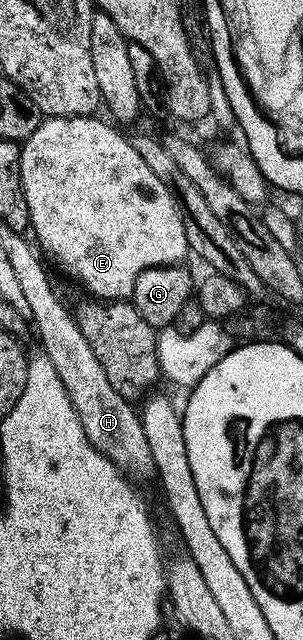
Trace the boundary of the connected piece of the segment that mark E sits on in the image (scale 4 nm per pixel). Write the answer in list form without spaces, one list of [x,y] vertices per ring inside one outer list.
[[[95,115],[91,116],[49,116],[41,119],[38,130],[30,134],[20,144],[20,173],[22,174],[22,190],[26,194],[26,206],[30,210],[32,219],[30,228],[36,231],[35,243],[45,253],[56,259],[56,264],[64,272],[69,272],[76,280],[81,280],[89,288],[93,297],[101,300],[122,300],[131,297],[135,288],[135,279],[147,268],[162,267],[164,265],[179,265],[189,255],[190,249],[186,242],[186,230],[184,229],[184,217],[180,214],[180,207],[177,206],[175,198],[170,189],[142,162],[142,154],[132,144],[131,139],[119,132],[119,127],[113,126],[107,119],[96,120]]]

